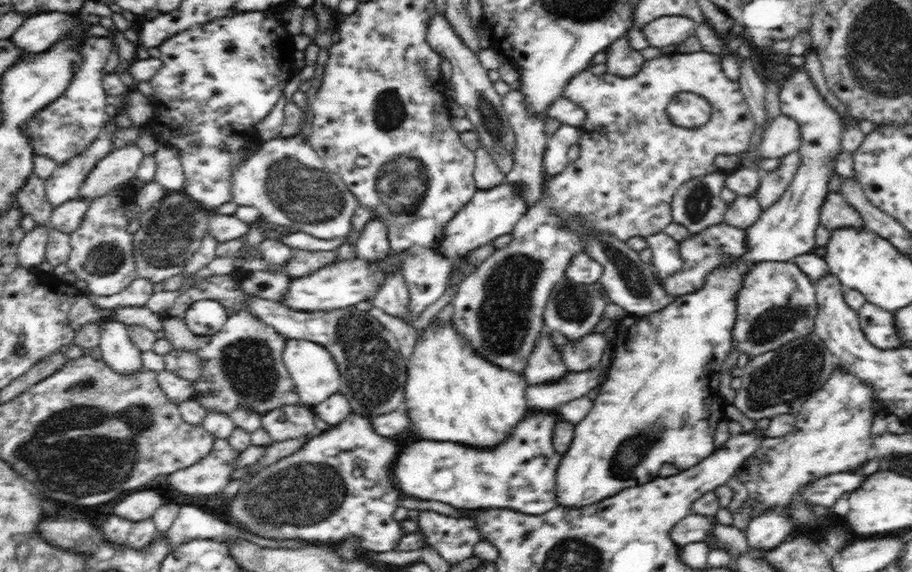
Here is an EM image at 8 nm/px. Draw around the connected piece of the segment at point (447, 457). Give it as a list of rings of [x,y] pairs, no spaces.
[[[529,411],[511,430],[511,435],[493,449],[478,449],[458,441],[413,440],[403,445],[390,477],[405,498],[438,501],[457,509],[508,508],[523,514],[542,515],[557,506],[556,470],[563,454],[554,449],[552,434],[559,420],[561,416],[554,411]]]

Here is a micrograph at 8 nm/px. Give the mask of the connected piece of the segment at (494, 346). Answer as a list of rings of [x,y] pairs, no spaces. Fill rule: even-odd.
[[[706,51],[692,52],[692,54],[681,54],[680,52],[676,52],[673,55],[662,55],[658,56],[658,58],[645,60],[642,70],[640,70],[636,76],[632,76],[632,78],[621,78],[620,76],[614,76],[609,73],[602,74],[602,76],[596,76],[596,74],[592,74],[589,69],[582,70],[580,74],[576,74],[574,78],[570,78],[570,84],[564,86],[563,96],[568,100],[574,101],[574,104],[577,104],[582,110],[585,110],[585,119],[582,121],[582,124],[577,126],[577,145],[580,147],[580,156],[578,156],[578,160],[569,162],[562,172],[559,172],[557,175],[548,179],[540,200],[538,200],[534,206],[529,207],[514,225],[512,232],[510,232],[513,239],[504,248],[496,249],[463,280],[464,282],[460,282],[458,292],[452,300],[454,307],[453,318],[451,321],[452,325],[454,325],[454,327],[456,327],[456,329],[468,339],[468,343],[472,345],[474,351],[486,357],[486,360],[492,361],[492,363],[502,368],[510,369],[510,371],[516,373],[522,373],[522,375],[525,374],[524,369],[528,362],[528,355],[534,350],[534,346],[536,346],[540,334],[546,329],[544,312],[550,293],[552,293],[554,286],[557,283],[560,283],[560,280],[565,277],[564,272],[571,257],[582,251],[585,252],[582,241],[577,240],[577,237],[572,234],[571,228],[565,224],[565,222],[568,219],[571,219],[572,216],[582,218],[582,220],[588,224],[589,230],[596,231],[596,233],[599,233],[600,231],[610,233],[610,235],[614,235],[614,237],[624,242],[633,236],[646,238],[648,235],[653,235],[659,232],[664,233],[665,227],[668,226],[670,222],[673,222],[671,202],[672,198],[674,198],[675,192],[682,183],[685,183],[692,178],[718,172],[716,167],[714,167],[714,159],[718,155],[738,156],[749,150],[749,139],[752,138],[751,134],[753,133],[754,119],[751,115],[748,104],[746,104],[746,101],[744,100],[739,84],[736,81],[726,78],[726,74],[724,74],[722,70],[721,58],[722,56],[720,55]],[[680,92],[692,92],[706,98],[711,107],[711,115],[706,124],[693,129],[688,129],[672,123],[672,119],[670,119],[668,113],[666,113],[666,108],[668,102],[672,100],[672,96],[676,96],[676,94]]]

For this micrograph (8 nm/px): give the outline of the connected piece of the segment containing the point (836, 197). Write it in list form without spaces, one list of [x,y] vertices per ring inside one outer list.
[[[828,191],[820,209],[819,221],[829,231],[838,227],[864,229],[862,217],[853,206],[844,200],[840,193]]]

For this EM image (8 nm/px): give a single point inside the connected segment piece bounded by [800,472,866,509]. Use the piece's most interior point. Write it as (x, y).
(824, 492)

